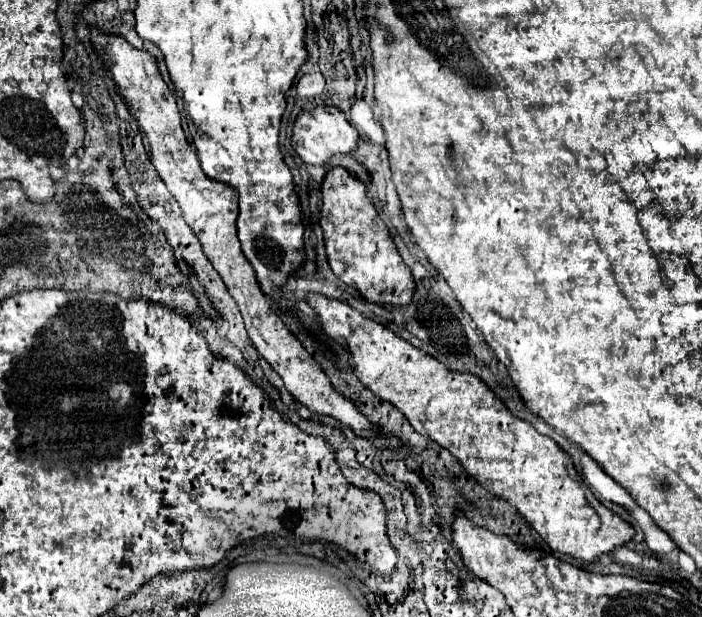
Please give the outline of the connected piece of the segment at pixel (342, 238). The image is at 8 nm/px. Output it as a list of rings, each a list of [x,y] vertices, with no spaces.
[[[340,166],[332,168],[324,178],[320,226],[328,264],[346,286],[358,290],[368,302],[378,306],[408,306],[412,302],[416,282],[398,254],[388,226],[380,220],[364,182]]]

